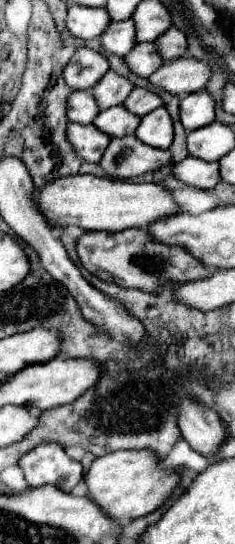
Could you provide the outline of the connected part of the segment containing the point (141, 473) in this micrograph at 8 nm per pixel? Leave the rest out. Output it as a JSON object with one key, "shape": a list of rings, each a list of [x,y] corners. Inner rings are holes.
{"shape":[[[115,451],[97,457],[83,481],[89,497],[95,499],[109,517],[115,521],[127,521],[159,509],[179,485],[181,477],[175,471],[163,471],[163,467],[159,467],[159,457],[151,455],[151,451]]]}

